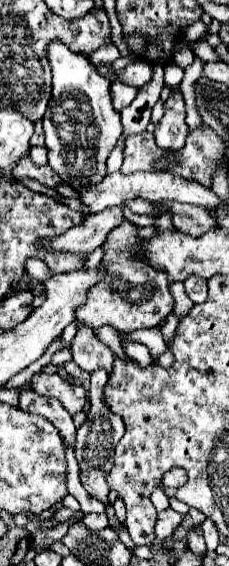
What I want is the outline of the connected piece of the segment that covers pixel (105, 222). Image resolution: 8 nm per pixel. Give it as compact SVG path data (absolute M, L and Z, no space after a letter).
M111 207L97 215L87 215L79 227L71 227L71 231L65 231L55 239L39 239L39 247L47 251L73 251L77 255L89 255L103 245L107 233L117 227L121 219L121 207Z

